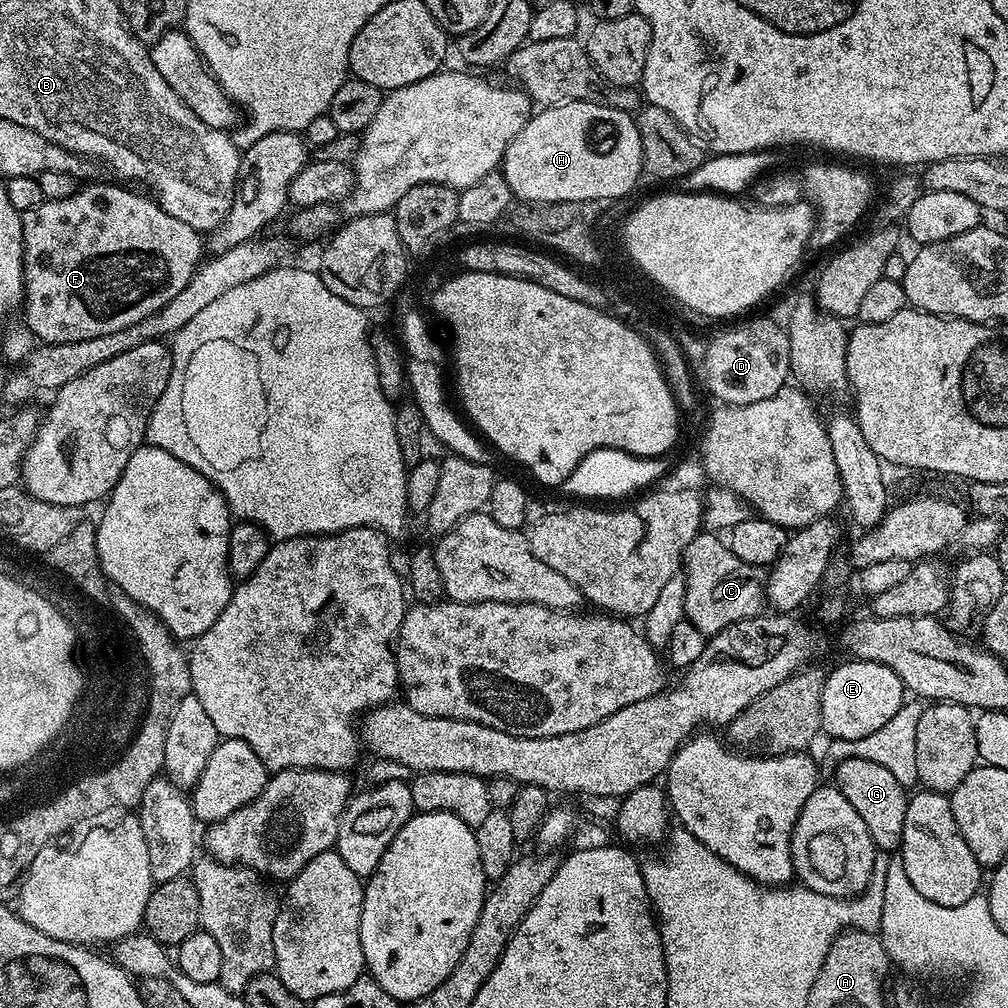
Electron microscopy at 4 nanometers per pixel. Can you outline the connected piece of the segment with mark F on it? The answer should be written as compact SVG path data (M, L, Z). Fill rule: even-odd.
M88 182L83 186L77 187L76 193L67 196L61 200L45 200L42 206L34 206L34 210L23 213L20 217L22 222L22 234L24 235L24 302L22 305L22 313L24 312L23 323L33 333L37 341L45 344L61 344L62 342L82 342L90 338L98 338L98 334L110 334L114 330L126 330L126 326L134 326L134 322L142 322L142 318L146 318L150 314L154 314L162 306L166 306L166 302L170 302L170 298L174 298L174 294L178 294L178 290L182 290L190 282L190 278L196 273L197 268L202 263L202 257L205 255L206 248L202 243L201 233L194 231L190 226L186 226L186 222L178 222L178 218L170 218L170 214L166 214L166 210L162 210L155 199L149 198L147 195L139 196L136 192L131 192L131 187L120 186L118 188L114 184L96 184L97 182Z

